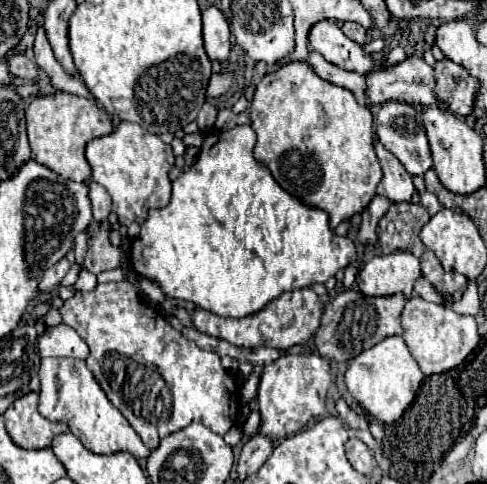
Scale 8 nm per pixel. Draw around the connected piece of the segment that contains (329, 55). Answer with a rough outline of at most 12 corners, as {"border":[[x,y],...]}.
{"border":[[331,20],[311,28],[309,50],[357,74],[407,58],[395,46],[381,62],[349,40]]}

